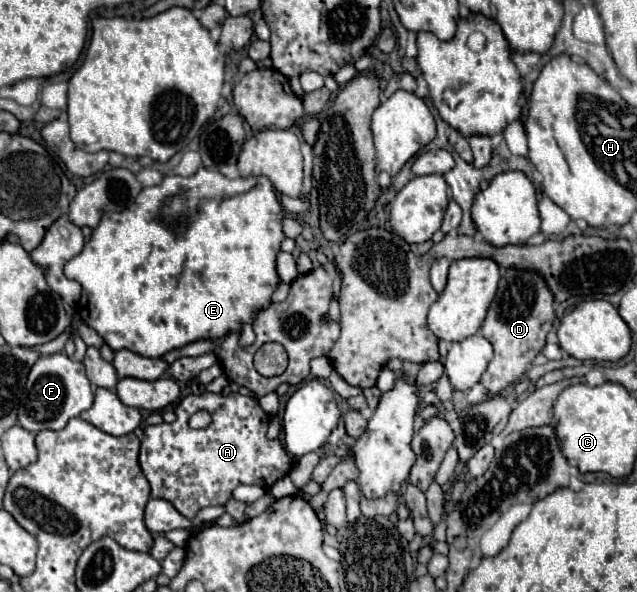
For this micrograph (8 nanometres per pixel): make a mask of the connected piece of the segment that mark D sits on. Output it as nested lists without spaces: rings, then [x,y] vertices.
[[[506,268],[502,272],[494,302],[490,304],[482,322],[482,336],[494,346],[494,358],[480,380],[490,394],[500,394],[530,368],[534,356],[544,348],[554,320],[554,294],[548,288],[544,276],[536,270]]]

